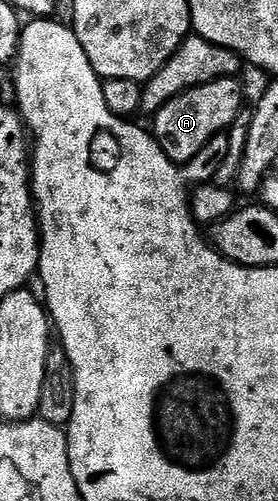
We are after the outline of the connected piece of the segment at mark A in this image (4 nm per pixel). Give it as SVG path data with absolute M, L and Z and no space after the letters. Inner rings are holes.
M216 78L202 86L193 86L190 90L184 90L179 96L175 96L163 108L159 108L157 114L152 115L151 133L159 147L160 153L178 164L189 164L196 154L212 140L216 134L228 131L238 112L243 109L241 102L241 86L237 78Z

